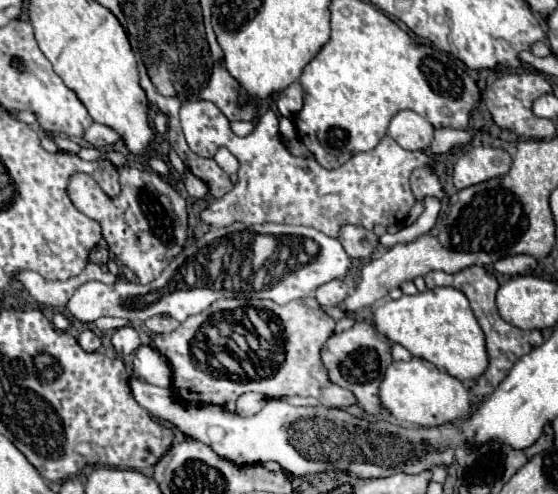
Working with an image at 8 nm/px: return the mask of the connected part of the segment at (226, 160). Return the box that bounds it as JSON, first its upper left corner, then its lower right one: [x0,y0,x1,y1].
[214,148,239,175]

